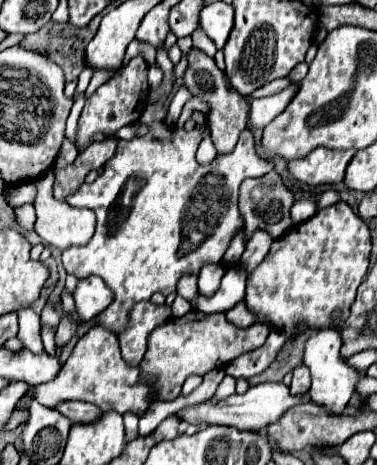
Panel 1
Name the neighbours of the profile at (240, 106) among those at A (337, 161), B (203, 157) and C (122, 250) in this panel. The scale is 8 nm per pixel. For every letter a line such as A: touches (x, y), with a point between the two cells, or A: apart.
A: apart
B: touches (212, 142)
C: touches (236, 143)

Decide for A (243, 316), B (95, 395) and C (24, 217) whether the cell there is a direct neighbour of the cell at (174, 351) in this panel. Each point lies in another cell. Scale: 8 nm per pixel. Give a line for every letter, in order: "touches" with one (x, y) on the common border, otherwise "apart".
A: touches (239, 326)
B: touches (150, 377)
C: apart

